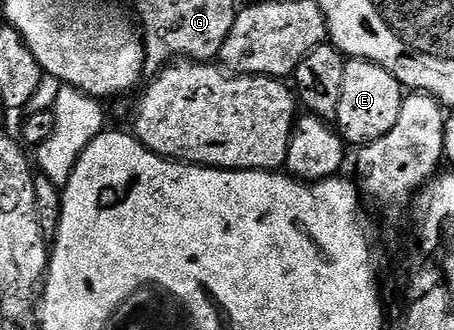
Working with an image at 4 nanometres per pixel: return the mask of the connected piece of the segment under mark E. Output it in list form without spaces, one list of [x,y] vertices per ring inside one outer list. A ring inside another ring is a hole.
[[[361,59],[347,60],[344,67],[344,87],[340,91],[340,107],[336,128],[350,147],[361,147],[388,135],[396,127],[404,96],[404,86],[384,67]]]

